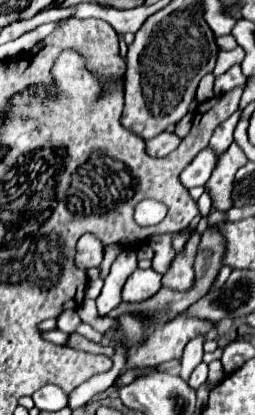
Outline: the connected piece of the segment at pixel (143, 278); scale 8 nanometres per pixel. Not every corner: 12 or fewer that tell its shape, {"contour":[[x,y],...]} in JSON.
{"contour":[[135,269],[123,301],[145,301],[161,289],[161,273]]}

